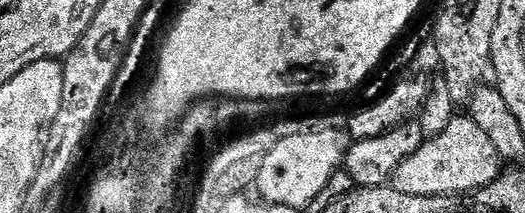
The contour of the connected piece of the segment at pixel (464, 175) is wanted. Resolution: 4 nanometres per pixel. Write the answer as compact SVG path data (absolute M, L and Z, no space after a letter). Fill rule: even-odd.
M453 117L442 133L424 142L399 160L390 179L390 186L398 193L410 193L414 197L435 195L466 195L480 191L495 179L501 178L502 160L486 133L467 117Z

